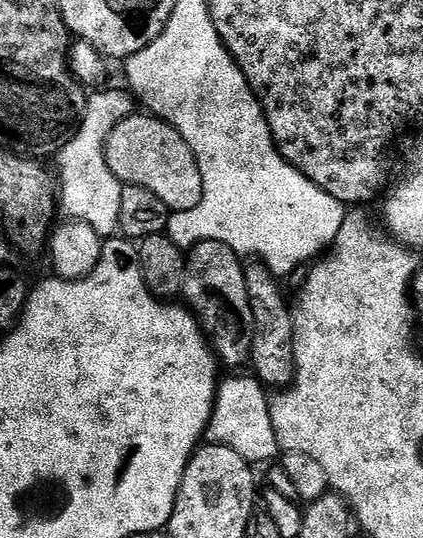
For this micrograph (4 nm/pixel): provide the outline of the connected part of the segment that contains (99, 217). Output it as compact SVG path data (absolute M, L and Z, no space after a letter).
M127 89L104 90L101 94L93 93L88 99L88 111L84 114L84 122L80 131L66 144L66 148L58 155L58 206L65 219L73 222L85 222L107 240L120 229L120 213L122 212L122 185L116 173L106 160L104 145L114 127L123 118L131 118L134 113L134 98Z

